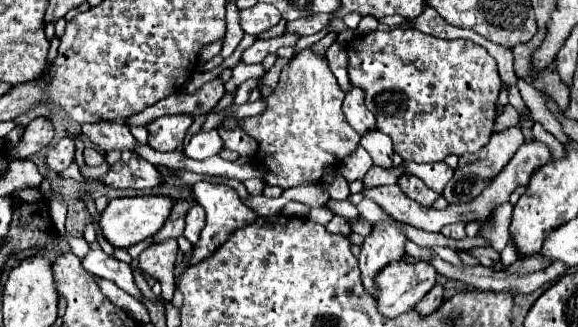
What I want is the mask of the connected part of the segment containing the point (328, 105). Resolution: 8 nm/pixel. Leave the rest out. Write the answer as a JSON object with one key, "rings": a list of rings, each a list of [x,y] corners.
{"rings":[[[303,49],[283,69],[279,83],[269,97],[263,97],[267,109],[261,115],[241,121],[241,129],[257,141],[253,161],[265,169],[263,181],[281,189],[321,183],[325,169],[339,163],[357,149],[359,135],[351,131],[341,111],[345,93],[339,89],[327,59],[319,59],[311,49]]]}

